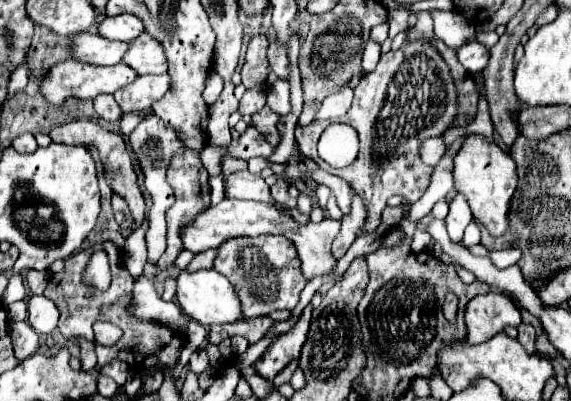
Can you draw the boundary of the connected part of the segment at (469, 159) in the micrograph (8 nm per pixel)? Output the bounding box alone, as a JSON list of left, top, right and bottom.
[455,136,517,236]

